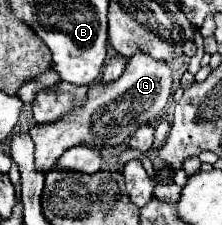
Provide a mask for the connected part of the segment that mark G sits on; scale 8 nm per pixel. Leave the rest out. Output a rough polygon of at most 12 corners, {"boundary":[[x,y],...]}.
{"boundary":[[129,58],[85,104],[35,124],[35,164],[47,172],[77,144],[119,146],[171,96],[167,62]]}

